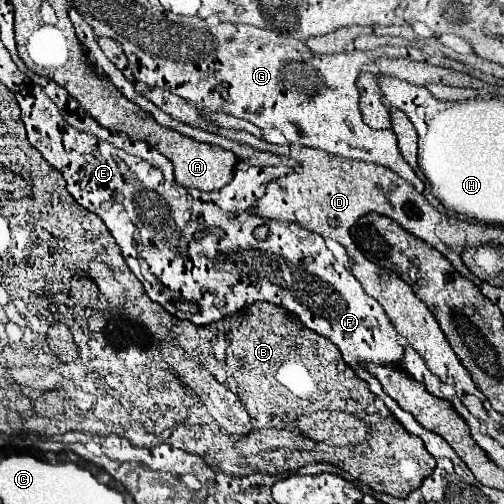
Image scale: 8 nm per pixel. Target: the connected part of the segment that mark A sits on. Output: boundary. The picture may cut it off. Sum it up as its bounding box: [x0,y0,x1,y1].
[121,104,237,192]

